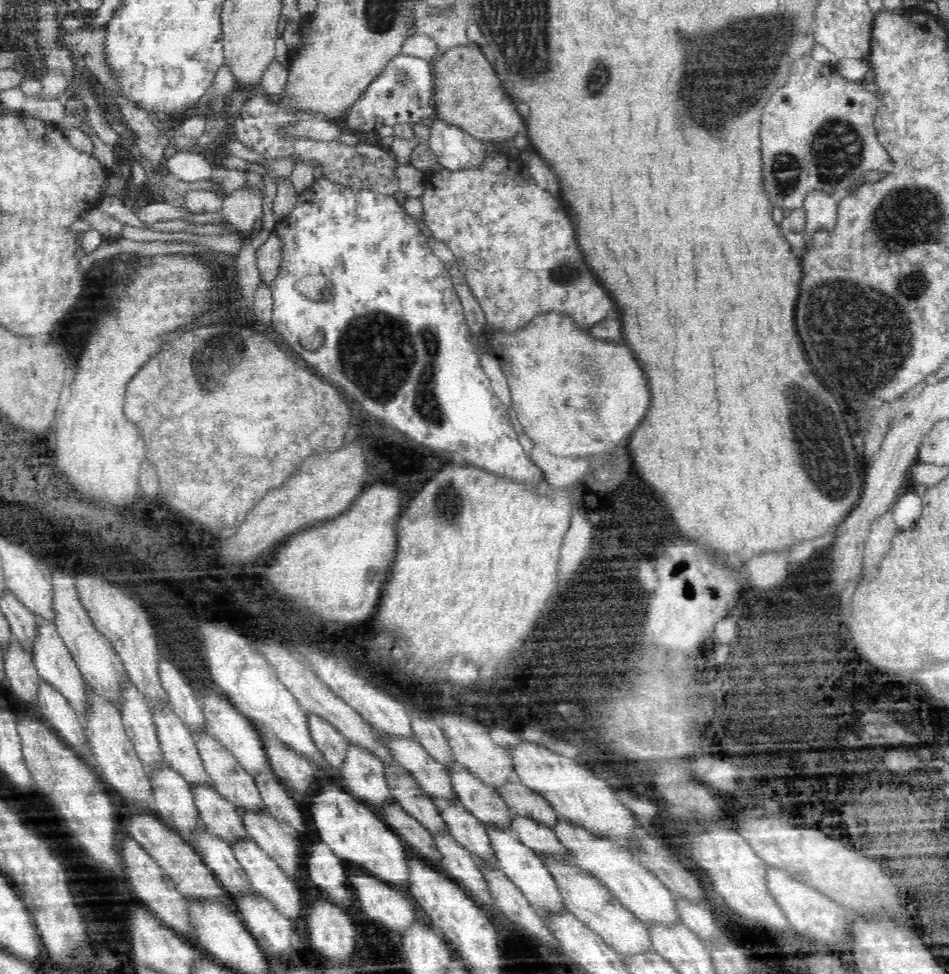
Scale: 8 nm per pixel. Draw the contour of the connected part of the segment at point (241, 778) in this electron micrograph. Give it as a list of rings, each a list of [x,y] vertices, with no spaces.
[[[210,733],[197,736],[197,747],[201,753],[201,759],[205,764],[206,770],[210,773],[213,780],[214,789],[222,796],[234,810],[240,815],[266,815],[268,814],[266,803],[262,798],[261,792],[257,787],[255,778],[248,775],[240,763],[230,754],[228,749],[224,748],[216,737]]]

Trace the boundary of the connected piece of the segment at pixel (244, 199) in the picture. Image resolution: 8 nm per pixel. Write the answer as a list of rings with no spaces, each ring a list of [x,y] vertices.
[[[244,187],[227,196],[216,211],[222,214],[224,223],[220,224],[226,224],[228,234],[244,236],[250,233],[255,220],[262,214],[262,197]]]

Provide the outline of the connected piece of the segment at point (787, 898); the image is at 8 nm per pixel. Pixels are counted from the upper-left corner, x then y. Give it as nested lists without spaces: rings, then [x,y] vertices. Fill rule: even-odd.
[[[769,867],[767,876],[771,892],[797,932],[820,944],[826,944],[834,950],[850,950],[852,944],[854,947],[857,946],[857,938],[853,934],[854,924],[852,924],[855,919],[836,901],[818,892],[815,888],[794,880],[789,872],[778,868]]]

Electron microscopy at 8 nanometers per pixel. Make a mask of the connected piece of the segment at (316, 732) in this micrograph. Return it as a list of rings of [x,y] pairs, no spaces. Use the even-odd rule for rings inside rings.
[[[309,713],[310,733],[333,768],[341,770],[351,751],[351,742],[323,718]]]

